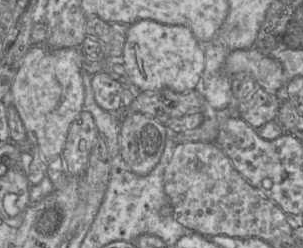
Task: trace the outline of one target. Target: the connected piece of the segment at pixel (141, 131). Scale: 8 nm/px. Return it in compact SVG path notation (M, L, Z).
M125 113L121 122L121 154L132 172L148 175L159 163L171 133L154 118L141 113Z

